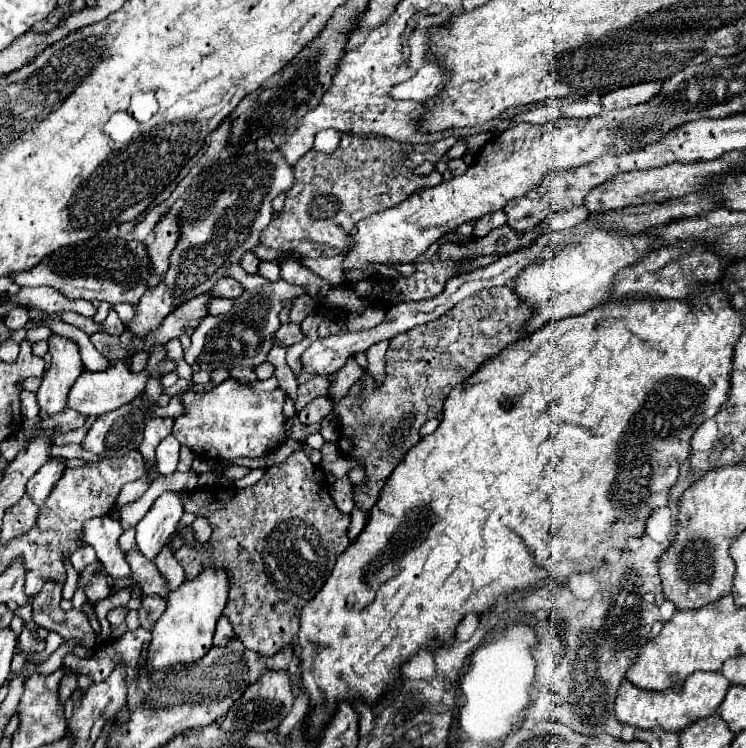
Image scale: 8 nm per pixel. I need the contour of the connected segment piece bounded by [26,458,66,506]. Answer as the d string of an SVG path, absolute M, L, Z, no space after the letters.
M50 458L30 480L28 480L28 490L26 494L38 504L42 506L42 502L48 498L48 494L52 492L54 484L60 480L60 474L63 474L66 464L60 458Z

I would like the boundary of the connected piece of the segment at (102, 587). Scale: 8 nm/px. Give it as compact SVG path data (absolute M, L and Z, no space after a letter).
M94 574L90 578L90 582L86 584L86 598L90 602L96 602L96 600L104 598L106 594L110 594L108 590L110 590L110 586L106 584L106 576L104 574Z

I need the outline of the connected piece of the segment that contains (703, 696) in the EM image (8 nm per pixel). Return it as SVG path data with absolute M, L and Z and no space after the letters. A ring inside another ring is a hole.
M696 672L688 676L680 686L662 690L662 692L646 692L632 686L632 682L624 680L616 696L616 718L622 724L630 724L644 730L654 730L656 726L660 726L670 732L680 732L684 726L688 726L696 718L706 718L716 714L728 688L730 688L730 682L720 672Z

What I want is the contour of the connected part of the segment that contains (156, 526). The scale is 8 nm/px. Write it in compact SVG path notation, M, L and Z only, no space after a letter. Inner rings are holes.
M164 492L154 502L148 514L136 524L136 546L144 558L154 562L156 554L174 532L182 514L184 510L178 492Z

